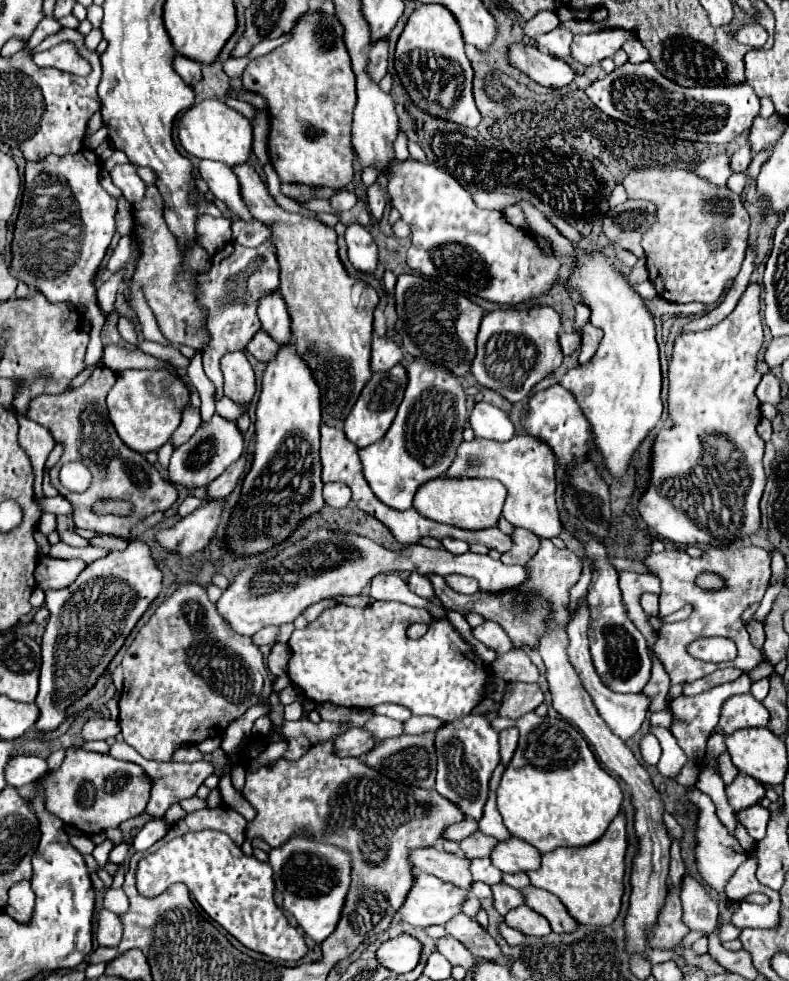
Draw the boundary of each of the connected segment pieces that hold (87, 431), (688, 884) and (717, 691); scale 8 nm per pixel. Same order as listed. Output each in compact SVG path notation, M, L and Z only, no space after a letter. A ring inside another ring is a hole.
M96 366L92 376L72 392L66 392L62 396L38 396L32 400L28 418L34 422L46 426L56 442L62 442L64 454L62 458L48 470L50 474L50 484L66 496L72 504L72 522L76 528L86 528L92 532L114 532L116 536L128 538L130 530L154 514L156 510L166 512L174 506L178 500L176 488L166 482L158 470L144 460L142 454L126 448L120 438L116 436L114 426L108 420L106 412L106 394L116 382L116 372L112 372L106 366ZM66 462L82 462L90 472L92 472L92 484L88 490L76 494L66 490L60 480L58 480L58 470ZM102 498L118 498L118 500L128 500L132 504L132 516L96 516L92 512L92 504Z
M684 876L680 900L682 900L682 920L684 920L684 924L688 924L690 930L698 930L704 936L718 932L720 942L734 940L740 934L740 930L736 930L736 926L732 926L732 924L720 926L716 902L690 876Z
M742 674L738 680L728 682L728 684L720 684L714 686L712 690L705 691L695 696L686 696L684 694L678 696L678 704L670 704L672 708L672 726L670 732L672 736L678 740L680 748L684 750L688 762L698 764L704 758L704 750L706 750L706 740L712 734L712 730L718 726L718 716L720 716L720 706L728 696L734 694L746 694L750 692L750 678L748 674Z

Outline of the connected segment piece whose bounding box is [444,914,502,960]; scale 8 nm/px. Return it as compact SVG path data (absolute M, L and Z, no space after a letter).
M456 914L452 920L448 920L448 926L444 928L450 936L460 940L472 952L472 956L484 960L502 960L500 948L494 938L466 914Z

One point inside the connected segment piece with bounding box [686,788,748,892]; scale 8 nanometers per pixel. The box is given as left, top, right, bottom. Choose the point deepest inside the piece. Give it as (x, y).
(718, 854)

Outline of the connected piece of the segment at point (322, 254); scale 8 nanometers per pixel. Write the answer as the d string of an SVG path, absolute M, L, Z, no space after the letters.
M250 164L232 168L240 180L240 194L252 216L272 226L272 238L280 262L280 294L288 302L292 320L292 336L296 354L312 368L312 376L320 388L322 422L342 428L344 416L350 412L366 380L370 378L370 340L372 312L378 304L376 290L354 280L338 258L336 232L316 218L284 212L276 206Z

